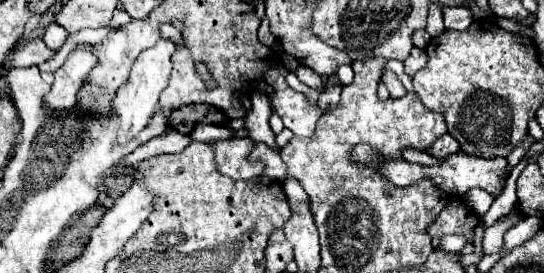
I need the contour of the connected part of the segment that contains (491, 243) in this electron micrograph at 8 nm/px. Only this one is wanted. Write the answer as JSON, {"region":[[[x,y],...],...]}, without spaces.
{"region":[[[511,211],[509,215],[501,217],[495,225],[487,227],[485,229],[485,235],[483,235],[483,251],[485,251],[485,255],[491,255],[491,253],[499,251],[501,245],[503,245],[501,239],[503,239],[505,231],[511,229],[513,225],[517,225],[521,219],[525,219],[525,217],[519,211]]]}

